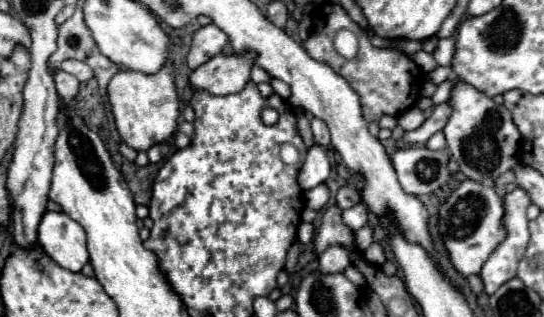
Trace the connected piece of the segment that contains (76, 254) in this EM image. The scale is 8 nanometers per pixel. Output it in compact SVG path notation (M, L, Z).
M47 211L39 223L39 245L63 269L81 271L87 263L87 247L83 229L65 213Z

